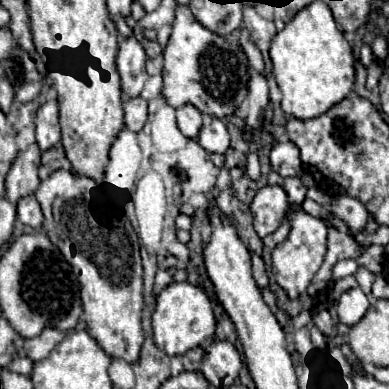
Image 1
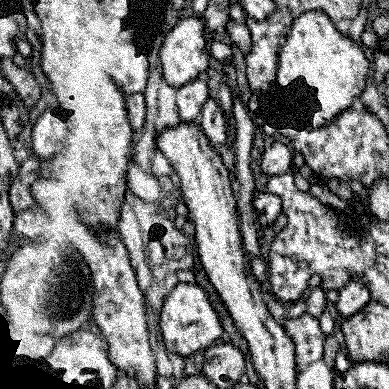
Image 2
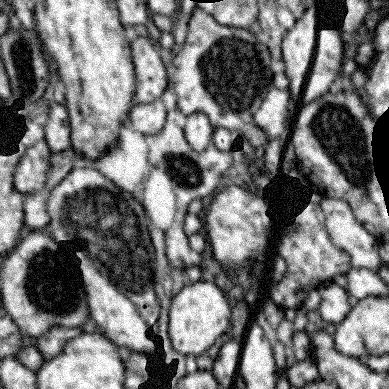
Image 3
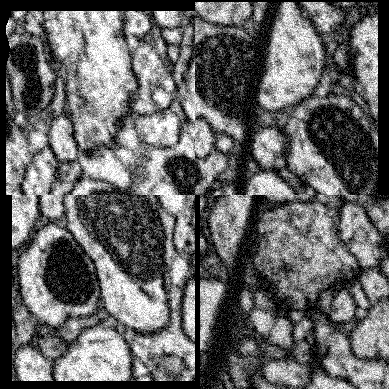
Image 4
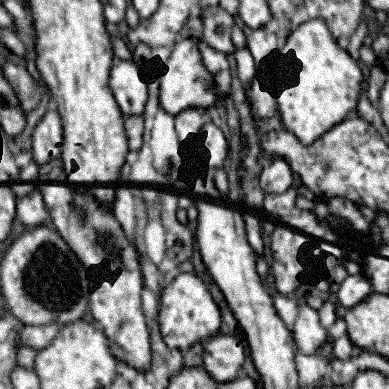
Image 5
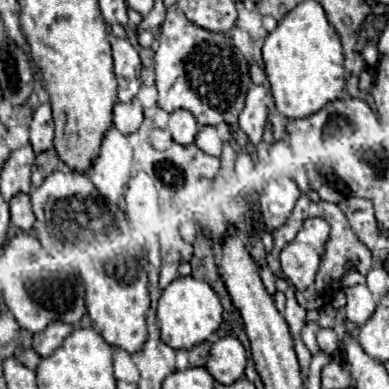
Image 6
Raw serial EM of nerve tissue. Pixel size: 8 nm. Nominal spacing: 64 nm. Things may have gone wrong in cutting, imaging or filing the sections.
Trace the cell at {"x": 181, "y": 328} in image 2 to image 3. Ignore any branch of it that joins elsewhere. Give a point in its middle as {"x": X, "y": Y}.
{"x": 198, "y": 317}

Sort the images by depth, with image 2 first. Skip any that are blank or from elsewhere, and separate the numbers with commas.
2, 5, 1, 6, 3, 4

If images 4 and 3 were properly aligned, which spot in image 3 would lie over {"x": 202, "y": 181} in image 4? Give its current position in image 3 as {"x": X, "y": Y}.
{"x": 204, "y": 178}

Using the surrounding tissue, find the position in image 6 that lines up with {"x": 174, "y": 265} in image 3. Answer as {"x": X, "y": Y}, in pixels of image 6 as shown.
{"x": 163, "y": 257}

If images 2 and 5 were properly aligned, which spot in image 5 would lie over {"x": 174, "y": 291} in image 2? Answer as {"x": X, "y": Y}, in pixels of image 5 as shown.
{"x": 173, "y": 285}

